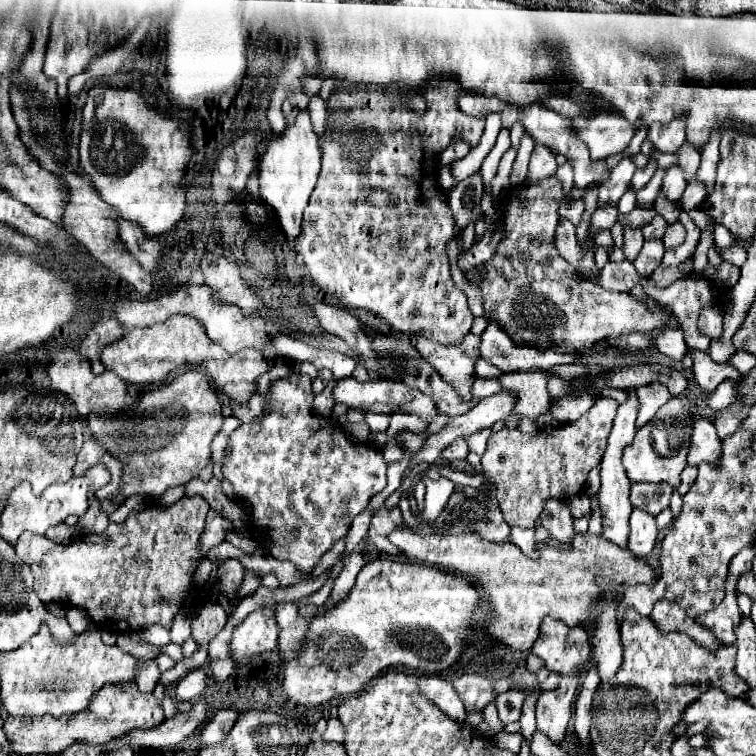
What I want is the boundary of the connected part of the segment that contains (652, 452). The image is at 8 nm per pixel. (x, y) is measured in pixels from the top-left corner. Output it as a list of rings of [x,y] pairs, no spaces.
[[[655,418],[647,426],[639,428],[633,446],[627,446],[623,454],[623,464],[631,482],[667,482],[669,486],[677,488],[681,484],[681,472],[687,466],[691,434],[693,434],[691,422],[683,420],[665,422]]]

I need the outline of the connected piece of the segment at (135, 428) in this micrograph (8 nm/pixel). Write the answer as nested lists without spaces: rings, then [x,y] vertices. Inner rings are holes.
[[[187,370],[171,384],[145,392],[137,400],[137,412],[147,416],[113,418],[113,422],[89,422],[93,438],[125,462],[119,494],[161,496],[169,488],[185,486],[211,462],[211,440],[223,426],[223,404],[203,370]]]

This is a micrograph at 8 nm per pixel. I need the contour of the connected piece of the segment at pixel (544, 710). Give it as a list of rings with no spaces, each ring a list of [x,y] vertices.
[[[579,674],[561,676],[561,686],[557,690],[543,692],[537,702],[537,730],[545,734],[553,744],[561,744],[565,740],[577,686]]]

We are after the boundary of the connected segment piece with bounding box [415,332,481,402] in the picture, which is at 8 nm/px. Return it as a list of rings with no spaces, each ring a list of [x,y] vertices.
[[[471,332],[465,336],[465,342],[457,348],[451,346],[441,346],[435,342],[429,342],[427,338],[417,336],[417,350],[419,354],[431,364],[431,368],[445,380],[449,382],[455,392],[467,402],[471,400],[471,386],[475,382],[475,360],[481,356],[479,352],[481,338],[473,336]]]

